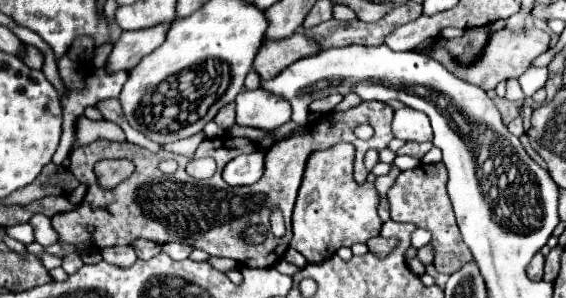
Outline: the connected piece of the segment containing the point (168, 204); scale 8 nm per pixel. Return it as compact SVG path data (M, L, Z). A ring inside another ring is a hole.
M364 101L346 113L332 111L332 113L318 115L304 133L276 141L268 149L266 173L262 175L260 181L256 181L256 185L250 185L250 187L230 187L222 179L222 169L234 155L252 153L256 149L256 143L248 141L246 137L216 137L216 139L206 139L204 143L200 143L194 157L196 159L212 157L218 163L216 175L208 181L192 179L184 171L188 163L184 155L174 155L168 151L150 153L148 149L132 145L128 141L114 143L114 141L98 139L90 145L80 145L70 153L68 169L76 171L78 181L88 185L88 193L78 209L52 217L52 225L56 227L60 241L72 243L72 245L92 241L96 249L104 249L112 245L130 245L138 237L156 241L160 245L176 239L176 241L190 243L192 247L202 249L214 257L230 257L238 263L244 263L246 267L270 267L286 253L288 243L292 239L290 217L292 217L294 201L296 201L296 195L302 183L308 155L320 149L328 149L330 145L338 141L354 143L356 145L354 179L356 183L364 183L368 175L364 167L364 155L368 149L376 149L376 151L386 149L388 143L394 139L390 131L392 117L394 117L394 111L380 101ZM362 123L370 123L374 127L374 137L370 141L360 141L354 135L354 129ZM122 157L130 157L130 161L136 165L134 173L126 181L116 185L114 189L102 189L94 173L96 161L122 159ZM164 159L174 159L178 163L178 171L174 175L164 175L158 169L158 163ZM276 209L280 209L284 215L284 223L286 223L284 239L276 239L270 233L270 215ZM252 225L264 225L268 229L266 239L260 245L250 245L244 241L244 231ZM88 227L94 227L96 235L88 235Z

